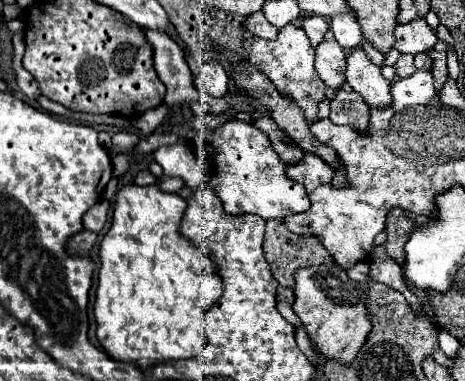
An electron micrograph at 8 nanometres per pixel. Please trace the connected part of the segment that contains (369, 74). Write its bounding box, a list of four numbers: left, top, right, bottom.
[347,49,391,109]

